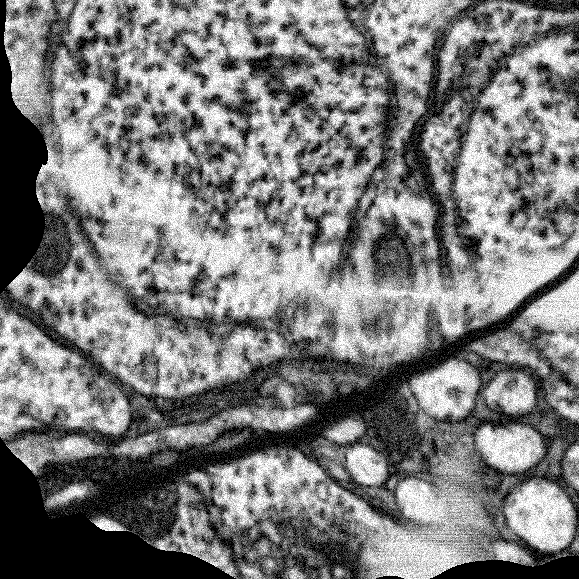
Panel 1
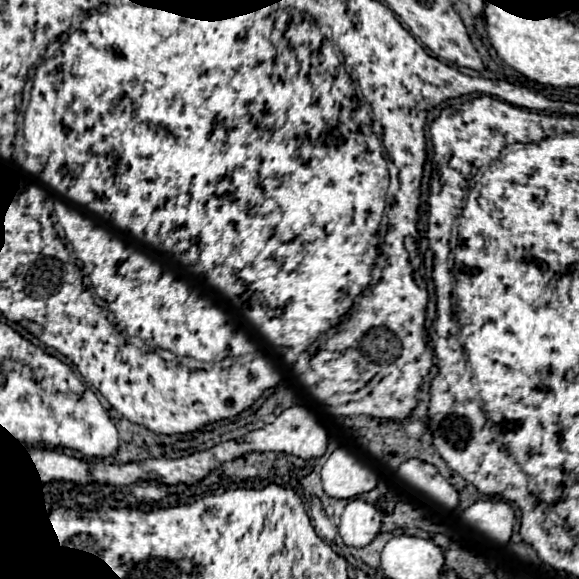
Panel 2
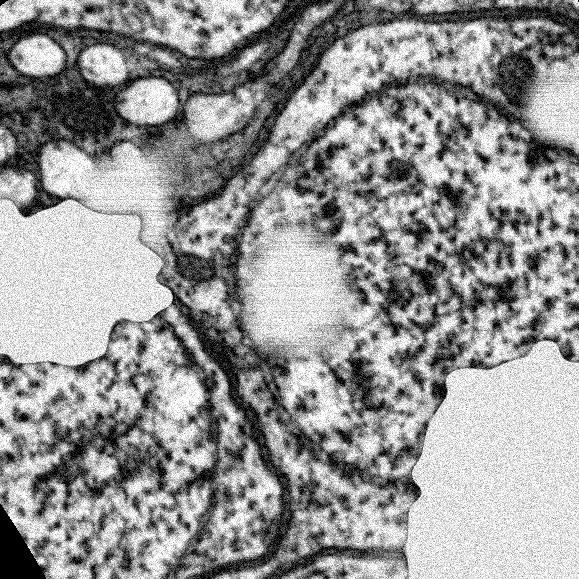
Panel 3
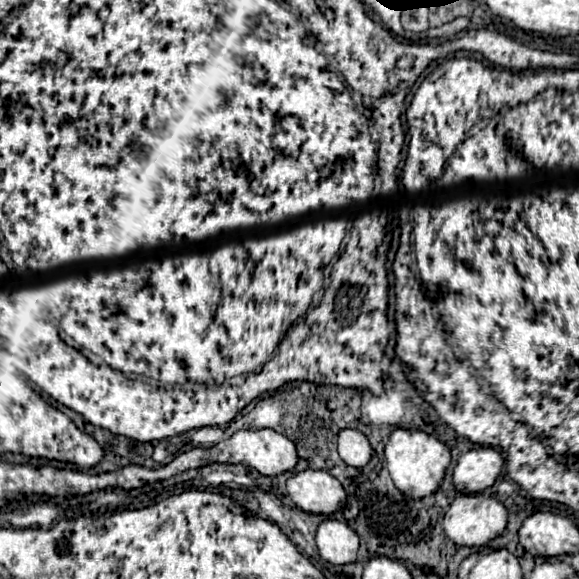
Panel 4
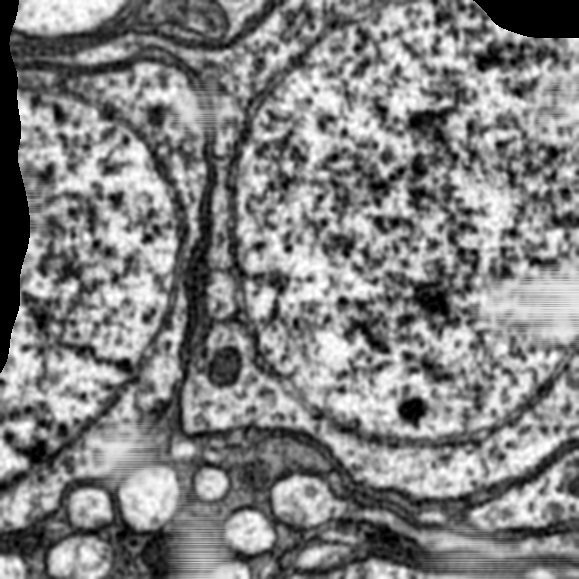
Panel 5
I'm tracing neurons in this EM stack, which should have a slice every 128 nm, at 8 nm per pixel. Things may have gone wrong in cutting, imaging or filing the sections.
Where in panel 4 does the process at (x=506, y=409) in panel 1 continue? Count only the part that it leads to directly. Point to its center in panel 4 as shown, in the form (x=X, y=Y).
(x=476, y=470)

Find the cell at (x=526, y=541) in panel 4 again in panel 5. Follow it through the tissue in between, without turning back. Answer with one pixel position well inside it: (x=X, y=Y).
(x=4, y=572)

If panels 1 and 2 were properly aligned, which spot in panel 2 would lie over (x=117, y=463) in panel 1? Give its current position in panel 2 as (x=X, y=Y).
(x=89, y=482)

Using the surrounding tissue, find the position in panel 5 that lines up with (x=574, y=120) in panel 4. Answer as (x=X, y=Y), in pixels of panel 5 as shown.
(x=39, y=107)

